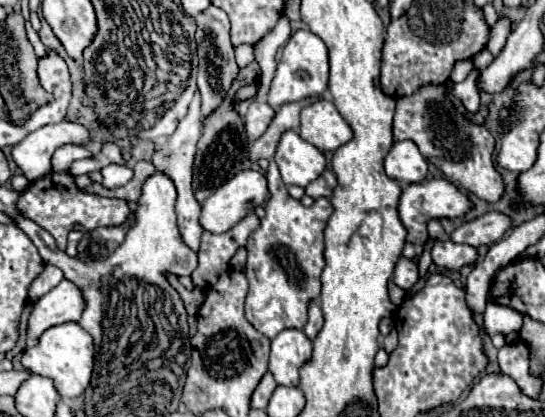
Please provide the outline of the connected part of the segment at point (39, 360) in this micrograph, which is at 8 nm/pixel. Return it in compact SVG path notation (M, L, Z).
M61 323L47 329L35 347L27 347L21 363L27 371L55 381L63 399L77 399L89 387L93 371L93 337L79 323Z

